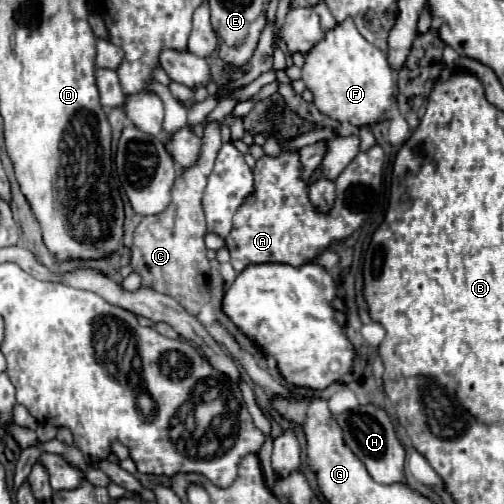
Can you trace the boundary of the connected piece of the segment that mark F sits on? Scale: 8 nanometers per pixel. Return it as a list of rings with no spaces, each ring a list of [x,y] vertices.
[[[349,17],[325,31],[323,39],[307,53],[301,73],[317,109],[341,123],[349,121],[355,127],[375,123],[391,105],[395,73],[387,65],[387,55],[363,37]]]

